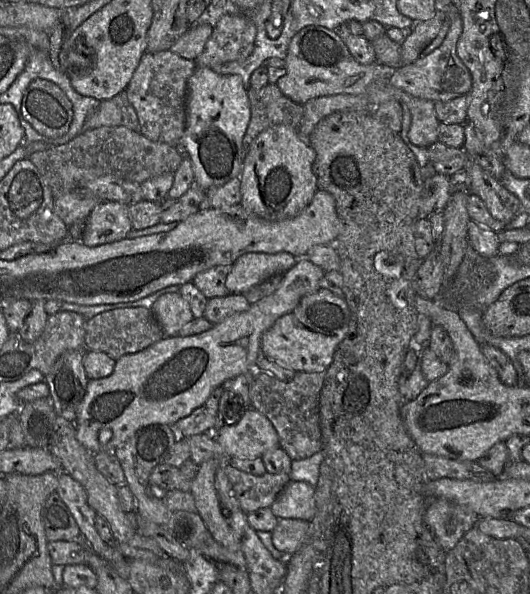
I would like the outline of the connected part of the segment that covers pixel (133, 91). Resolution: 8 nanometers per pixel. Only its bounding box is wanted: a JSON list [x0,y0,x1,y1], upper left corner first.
[125,49,196,146]

